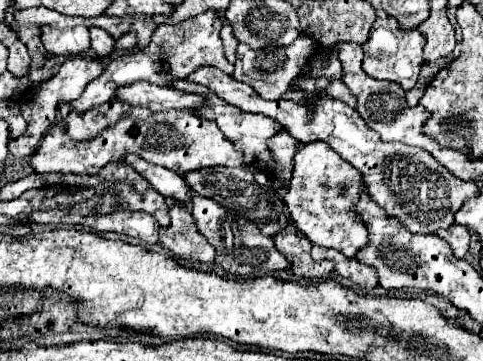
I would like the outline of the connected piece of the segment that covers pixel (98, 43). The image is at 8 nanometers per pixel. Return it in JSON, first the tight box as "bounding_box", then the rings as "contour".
{"bounding_box":[90,27,114,57],"contour":[[[90,27],[90,37],[92,37],[92,51],[98,57],[108,57],[112,53],[114,39],[110,37],[108,31],[104,31],[100,27]]]}

